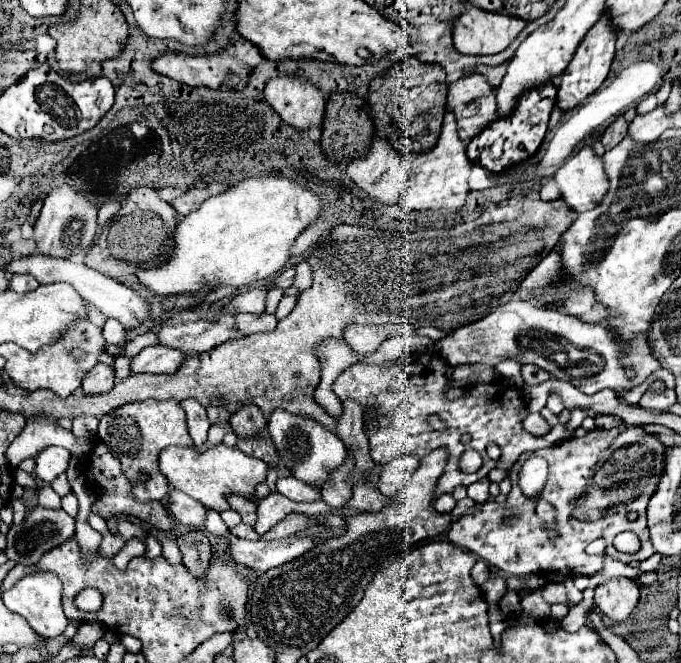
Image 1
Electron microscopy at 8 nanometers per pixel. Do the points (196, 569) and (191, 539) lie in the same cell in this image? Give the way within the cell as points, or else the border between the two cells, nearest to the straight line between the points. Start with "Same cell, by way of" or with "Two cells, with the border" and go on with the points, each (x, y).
Same cell, by way of (194, 566)

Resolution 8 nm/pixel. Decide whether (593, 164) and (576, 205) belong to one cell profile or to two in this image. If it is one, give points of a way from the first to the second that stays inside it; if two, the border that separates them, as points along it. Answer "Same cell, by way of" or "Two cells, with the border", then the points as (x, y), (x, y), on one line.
Same cell, by way of (585, 186)

